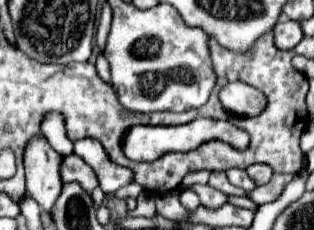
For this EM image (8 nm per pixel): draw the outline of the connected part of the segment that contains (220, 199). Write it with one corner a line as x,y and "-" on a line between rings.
194,184
194,186
188,186
188,188
178,186
178,192
182,192
182,190
192,190
192,192
196,192
196,194
200,196
200,204
206,206
208,210
216,210
218,206
222,206
222,204
226,202
226,194
220,192
220,190
216,190
216,188
212,188
212,186
208,186
208,184
206,184
206,186

